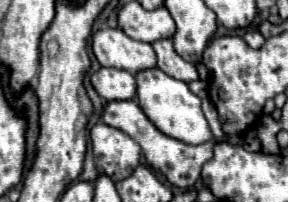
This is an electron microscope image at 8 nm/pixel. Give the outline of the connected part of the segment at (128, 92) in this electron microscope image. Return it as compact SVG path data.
M100 68L90 76L90 82L104 100L130 100L136 94L136 80L126 70Z

